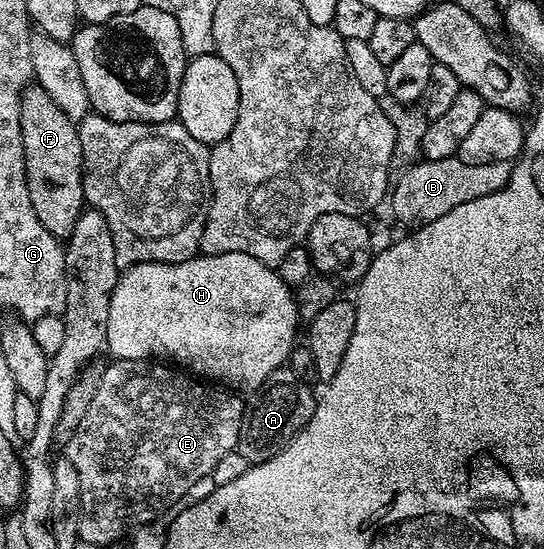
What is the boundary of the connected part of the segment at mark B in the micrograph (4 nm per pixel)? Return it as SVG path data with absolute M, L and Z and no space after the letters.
M456 156L443 158L442 160L418 159L418 164L413 164L401 177L396 177L391 188L391 200L393 196L393 212L408 226L420 226L435 222L435 218L443 218L455 206L463 202L475 202L475 198L484 198L486 194L495 194L495 190L505 188L513 173L513 164L510 162L486 162L483 166L467 166L467 162L457 159Z

